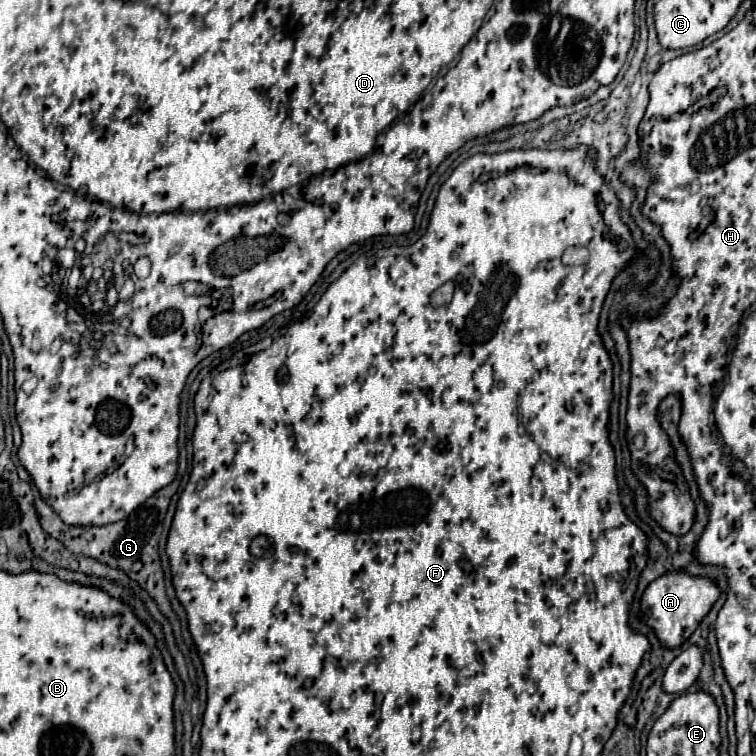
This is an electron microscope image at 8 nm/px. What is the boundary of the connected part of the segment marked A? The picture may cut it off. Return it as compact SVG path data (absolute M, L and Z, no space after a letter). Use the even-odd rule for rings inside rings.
M666 572L656 578L640 598L640 618L650 626L664 648L678 648L698 628L700 620L710 612L720 596L720 588L708 578L694 578L684 572Z

